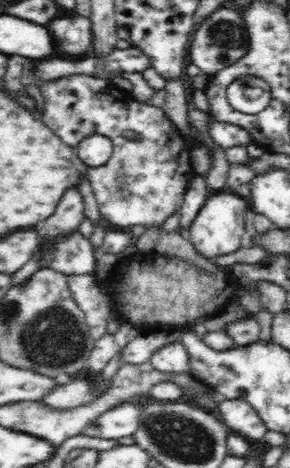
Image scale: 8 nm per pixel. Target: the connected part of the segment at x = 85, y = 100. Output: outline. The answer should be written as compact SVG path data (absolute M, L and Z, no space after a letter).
M73 74L67 77L57 78L53 81L45 82L40 87L40 91L44 99L44 111L39 118L46 124L47 127L50 127L63 140L63 143L66 143L71 147L76 147L80 141L83 141L83 139L93 134L103 135L111 140L113 149L111 157L109 157L107 163L99 165L99 167L87 167L87 178L90 181L94 197L98 203L100 215L103 215L103 217L105 217L111 225L116 225L117 230L130 231L133 225L145 225L147 230L151 230L152 228L161 228L169 215L173 215L173 213L181 211L183 196L185 195L185 191L187 191L187 184L196 175L196 173L192 170L192 165L189 158L190 146L188 145L186 138L184 138L182 134L172 126L170 119L165 115L162 108L133 99L132 92L119 90L119 88L112 85L107 78L99 78L97 76L83 74Z

